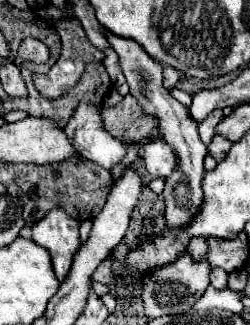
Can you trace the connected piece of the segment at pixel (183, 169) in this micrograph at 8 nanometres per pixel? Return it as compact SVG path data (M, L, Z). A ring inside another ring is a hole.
M105 30L105 38L109 40L111 48L119 56L119 64L125 72L131 94L137 98L137 102L141 102L145 112L153 112L153 116L159 118L159 130L163 134L163 140L177 152L177 158L179 158L177 168L165 180L165 190L163 190L165 220L167 220L167 228L171 228L171 230L187 228L191 224L191 220L197 216L197 212L201 210L201 204L203 204L201 182L203 182L203 176L205 176L203 160L205 160L205 154L207 154L207 146L199 138L197 124L193 124L193 120L189 120L187 108L183 104L179 104L169 94L167 88L163 88L163 66L157 60L153 60L135 40L115 36L109 30Z

